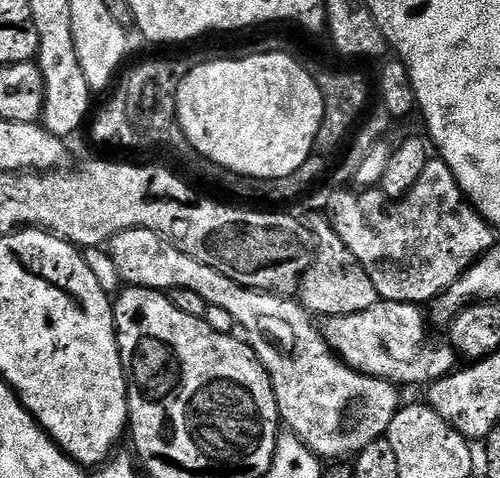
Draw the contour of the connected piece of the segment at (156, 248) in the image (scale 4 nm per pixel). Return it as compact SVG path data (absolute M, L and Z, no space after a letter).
M133 228L117 232L110 239L108 251L112 262L116 262L116 270L120 270L122 279L127 285L159 290L176 288L196 290L196 294L200 294L200 298L208 301L210 307L228 310L228 314L232 314L232 318L240 325L243 333L246 331L258 336L252 340L252 347L270 376L281 423L289 431L297 434L314 451L315 456L326 462L329 460L342 462L345 461L342 460L345 456L357 457L358 453L365 450L369 444L387 435L389 424L400 409L399 385L350 368L337 352L330 348L329 342L323 336L323 329L318 324L314 325L315 317L303 308L297 299L272 292L257 292L254 288L240 286L232 282L232 278L224 278L220 270L212 270L212 266L204 266L204 262L196 262L196 258L184 254L159 232L153 232L147 228Z

